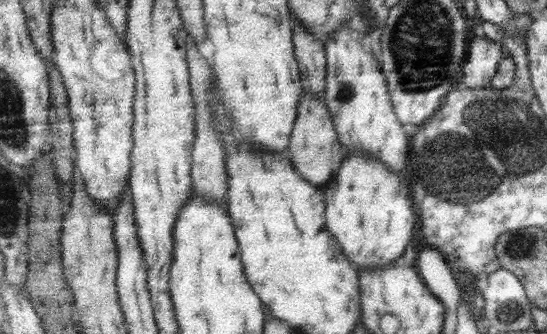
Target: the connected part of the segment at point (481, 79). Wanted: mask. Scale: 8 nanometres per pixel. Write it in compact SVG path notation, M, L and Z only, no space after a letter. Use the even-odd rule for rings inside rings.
M478 31L470 40L470 53L464 66L461 86L472 89L490 87L505 56L502 43Z

